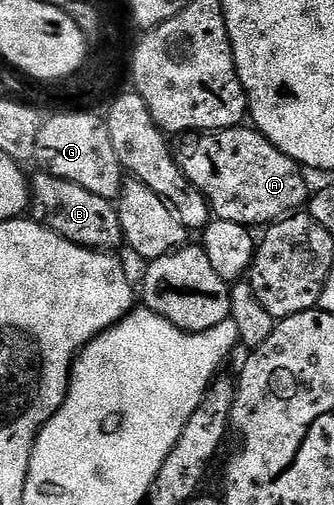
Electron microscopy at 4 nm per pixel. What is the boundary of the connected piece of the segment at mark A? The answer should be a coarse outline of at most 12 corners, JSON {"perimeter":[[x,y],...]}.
{"perimeter":[[242,124],[179,168],[220,221],[268,227],[308,203],[302,167]]}

